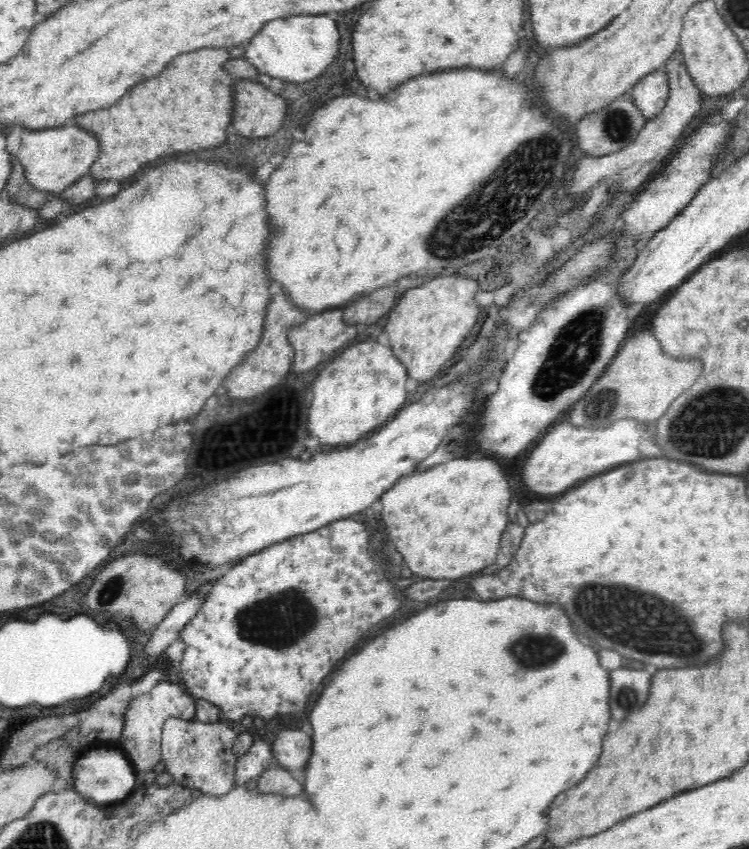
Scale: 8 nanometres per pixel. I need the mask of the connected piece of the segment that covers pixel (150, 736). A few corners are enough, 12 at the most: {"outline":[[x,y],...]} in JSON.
{"outline":[[158,681],[134,697],[118,744],[131,768],[162,760],[166,720],[192,721],[196,709],[179,684]]}

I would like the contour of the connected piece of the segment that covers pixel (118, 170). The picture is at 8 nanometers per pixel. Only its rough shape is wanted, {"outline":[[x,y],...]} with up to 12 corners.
{"outline":[[224,48],[182,54],[106,110],[88,174],[224,142],[236,79]]}

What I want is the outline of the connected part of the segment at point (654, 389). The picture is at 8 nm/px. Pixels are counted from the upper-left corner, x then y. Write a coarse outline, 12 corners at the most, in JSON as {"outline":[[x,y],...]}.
{"outline":[[650,330],[571,406],[574,428],[652,424],[702,374]]}

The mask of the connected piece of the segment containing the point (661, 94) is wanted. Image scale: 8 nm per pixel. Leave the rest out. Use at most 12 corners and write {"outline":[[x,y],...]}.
{"outline":[[660,69],[630,91],[650,120],[666,106],[670,86]]}

